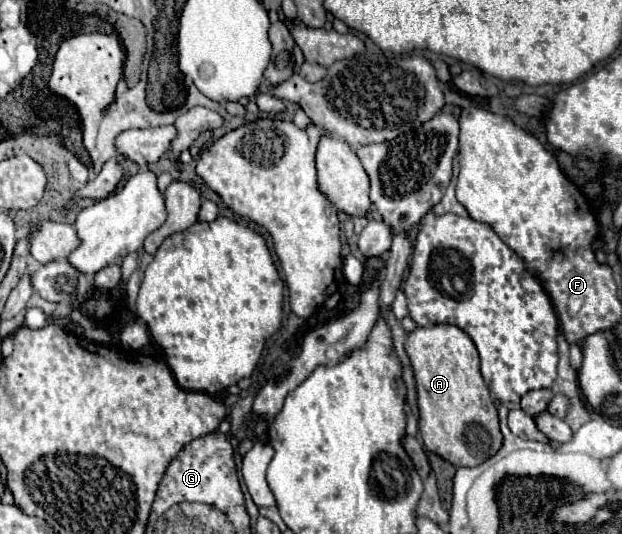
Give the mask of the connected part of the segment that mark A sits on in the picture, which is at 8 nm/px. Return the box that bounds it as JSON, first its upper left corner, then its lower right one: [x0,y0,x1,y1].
[405,325,503,467]

